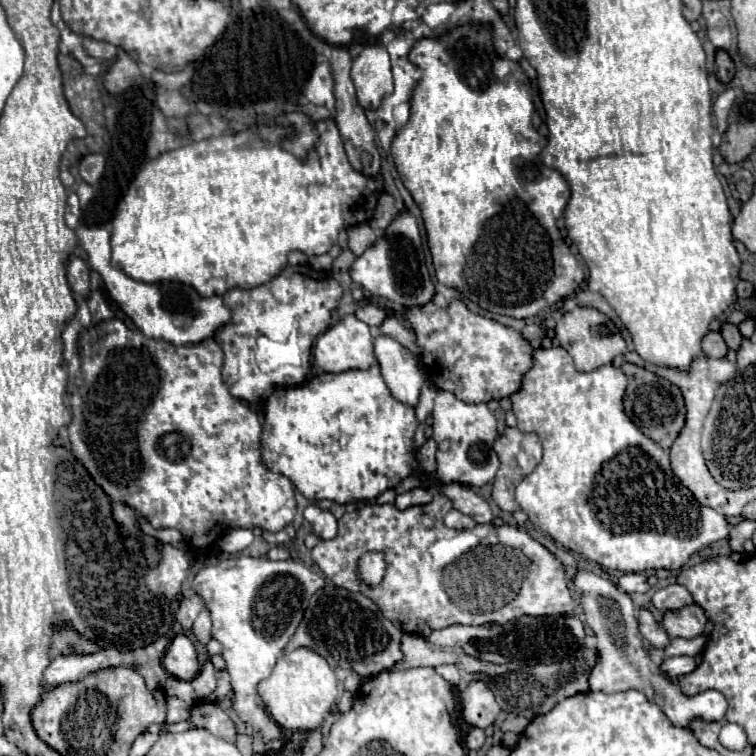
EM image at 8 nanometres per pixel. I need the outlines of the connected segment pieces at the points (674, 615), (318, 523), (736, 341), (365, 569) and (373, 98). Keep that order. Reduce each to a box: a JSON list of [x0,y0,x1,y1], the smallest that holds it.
[[662,604,706,638],[304,504,338,540],[720,322,742,350],[360,554,386,586],[352,42,394,108]]

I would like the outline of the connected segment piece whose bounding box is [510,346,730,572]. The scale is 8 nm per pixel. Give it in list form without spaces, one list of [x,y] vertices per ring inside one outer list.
[[[562,346],[536,350],[534,366],[524,376],[520,392],[510,396],[510,402],[518,428],[540,438],[544,456],[540,466],[518,484],[516,500],[534,526],[548,532],[566,548],[578,554],[584,552],[588,560],[598,562],[606,570],[678,570],[694,552],[706,548],[710,542],[728,538],[730,524],[722,514],[702,506],[694,498],[672,472],[668,450],[642,434],[630,420],[622,404],[626,386],[628,376],[622,368],[606,364],[592,372],[578,372],[572,356]]]

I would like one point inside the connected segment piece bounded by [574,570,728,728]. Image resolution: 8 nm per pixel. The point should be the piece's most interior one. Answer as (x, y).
(624, 663)

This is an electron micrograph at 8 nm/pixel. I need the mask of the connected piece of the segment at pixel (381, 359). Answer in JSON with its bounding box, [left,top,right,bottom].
[374,336,424,408]

